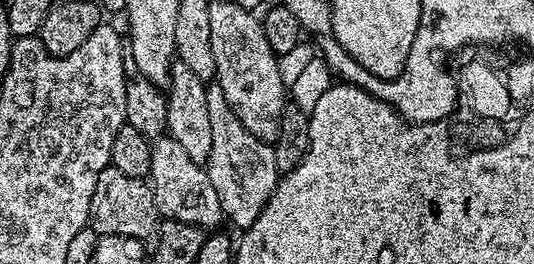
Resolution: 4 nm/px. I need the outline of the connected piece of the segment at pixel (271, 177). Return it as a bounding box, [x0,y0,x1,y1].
[206,84,278,228]

